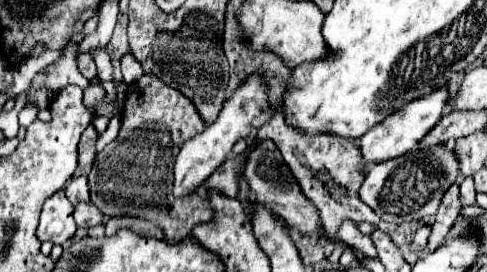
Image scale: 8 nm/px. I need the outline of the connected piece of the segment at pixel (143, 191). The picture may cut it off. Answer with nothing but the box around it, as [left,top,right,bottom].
[89,74,213,242]

